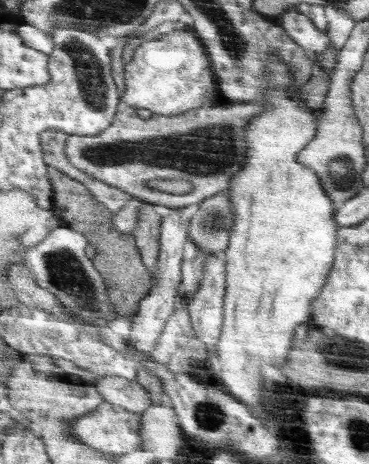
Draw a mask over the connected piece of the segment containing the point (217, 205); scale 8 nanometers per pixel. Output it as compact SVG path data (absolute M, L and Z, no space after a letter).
M222 192L200 204L200 209L190 220L189 235L203 254L222 254L230 247L236 220L232 192Z

